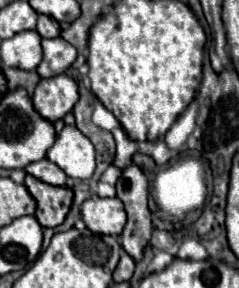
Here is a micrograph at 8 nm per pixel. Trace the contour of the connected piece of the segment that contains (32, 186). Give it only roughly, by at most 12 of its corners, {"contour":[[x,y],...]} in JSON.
{"contour":[[34,175],[26,187],[38,203],[42,227],[58,227],[70,211],[72,191]]}

